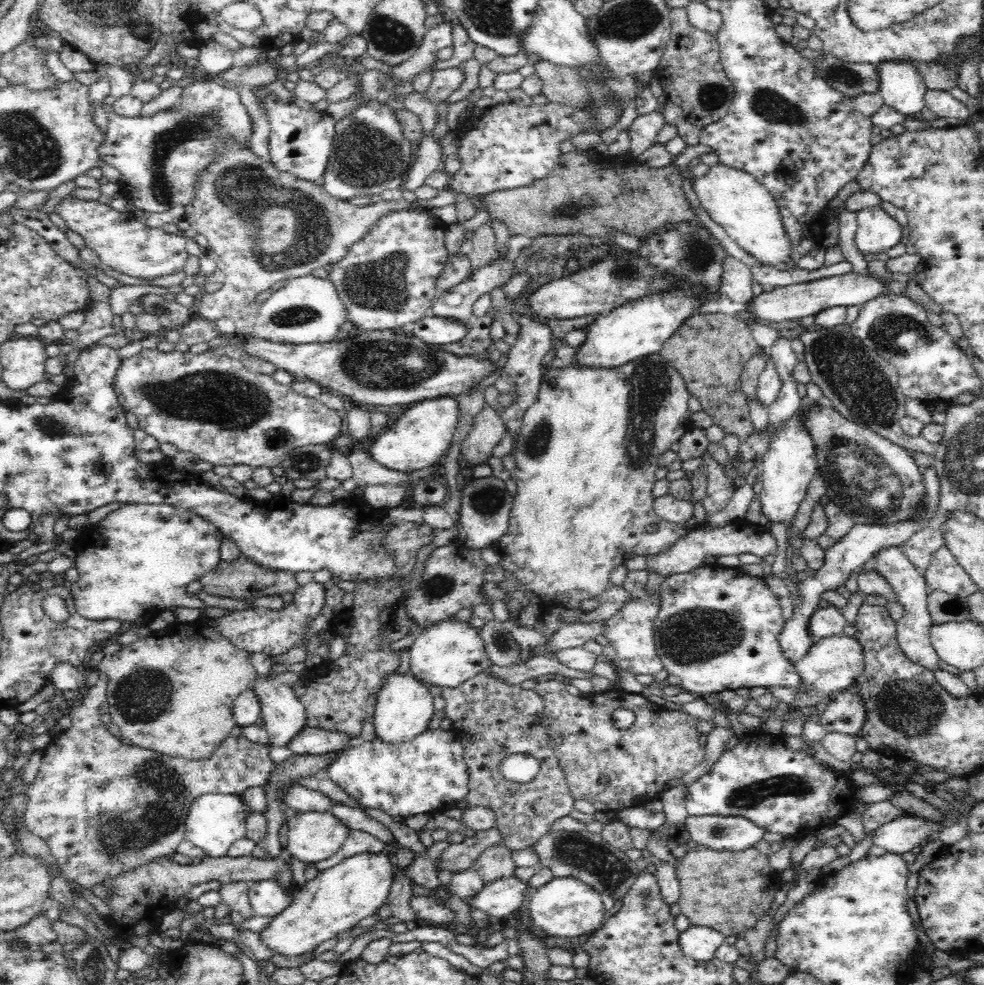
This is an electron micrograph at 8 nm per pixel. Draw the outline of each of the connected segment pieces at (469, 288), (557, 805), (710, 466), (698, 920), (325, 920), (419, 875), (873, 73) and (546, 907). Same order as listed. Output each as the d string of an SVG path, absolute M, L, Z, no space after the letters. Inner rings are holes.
M456 284L448 293L441 292L432 302L431 314L438 318L449 318L460 324L468 324L472 305L483 293L490 293L503 284Z
M486 671L461 682L456 688L440 688L446 701L445 716L452 720L451 731L463 744L463 757L468 767L469 793L465 798L467 806L485 806L492 809L496 817L496 830L502 833L502 845L510 850L524 850L551 829L553 822L568 816L574 809L575 798L569 793L569 784L558 757L549 743L549 734L544 720L544 700L533 690L526 690L516 683L506 683L502 677L494 677ZM525 754L541 762L538 774L530 782L514 782L504 778L499 771L500 763L510 755Z
M708 452L702 456L702 461L707 467L708 485L706 497L701 503L704 506L706 516L712 516L728 506L735 488L733 488L733 480L727 476L725 470Z
M702 845L689 849L684 858L680 858L676 864L676 874L681 886L681 896L677 904L680 906L681 914L688 917L690 925L712 928L724 937L743 935L771 908L776 891L784 883L780 879L781 871L771 868L768 857L754 847L738 852L716 851Z
M389 851L370 854L363 852L345 858L342 862L319 872L312 880L307 880L296 893L292 904L285 910L281 911L276 917L272 918L269 926L260 933L264 945L269 947L276 954L282 956L300 956L306 952L313 952L320 944L330 938L335 938L338 934L343 933L355 927L360 920L372 914L376 914L377 910L387 903L390 895L390 888L392 886L392 862L393 859Z
M438 841L426 847L424 854L416 856L414 862L410 866L404 868L404 873L408 875L416 884L436 890L440 885L438 881L438 868L436 868L436 860L448 848L449 843L446 841Z
M824 54L813 62L818 77L824 77L834 89L854 98L860 94L879 93L879 70L876 65L842 61Z
M554 877L545 885L532 890L530 896L528 911L532 925L547 934L547 941L551 938L560 941L594 933L605 924L610 914L605 911L599 892L577 878Z

